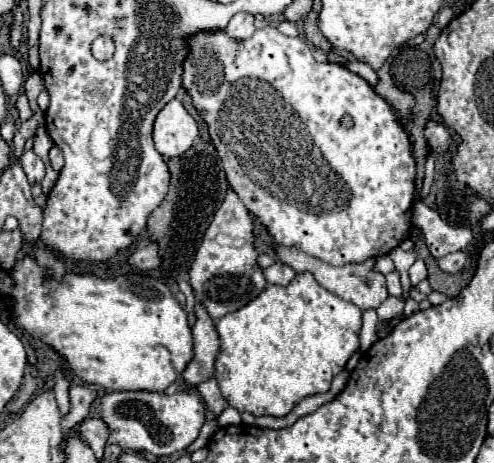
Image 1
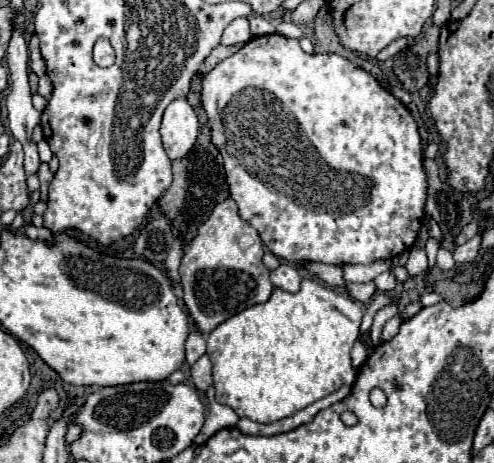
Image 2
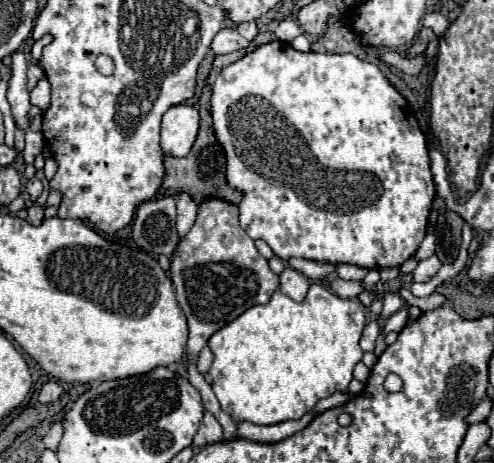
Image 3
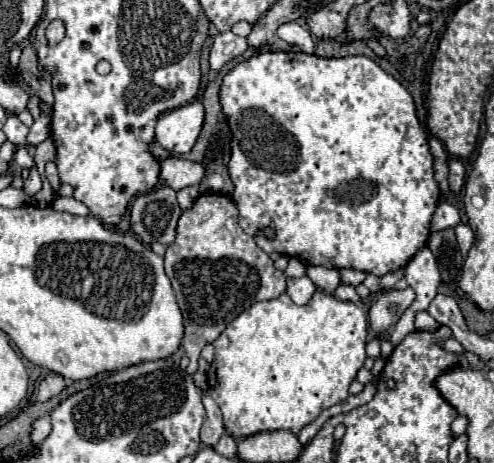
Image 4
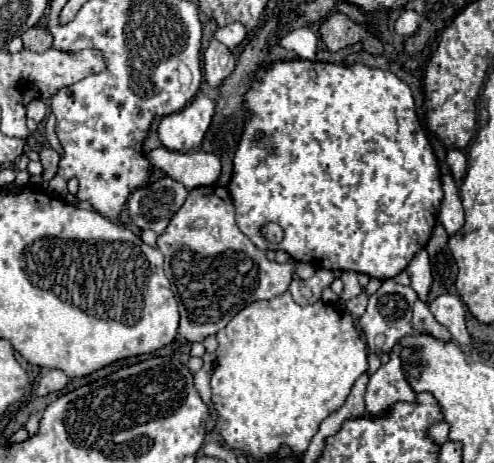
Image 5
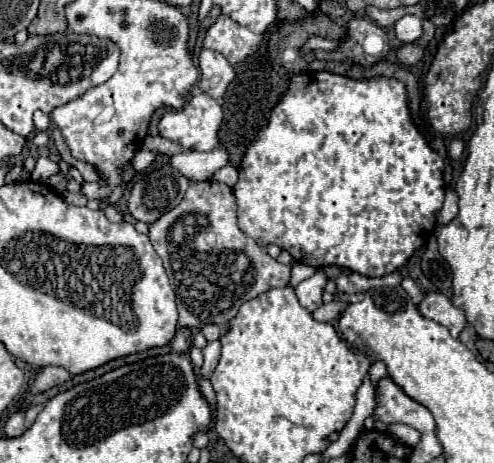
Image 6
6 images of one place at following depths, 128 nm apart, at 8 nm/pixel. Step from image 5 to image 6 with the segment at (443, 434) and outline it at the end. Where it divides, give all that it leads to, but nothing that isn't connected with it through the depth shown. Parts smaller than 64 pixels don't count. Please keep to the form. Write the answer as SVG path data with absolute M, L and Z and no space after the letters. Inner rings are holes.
M392 424L388 430L396 440L406 442L410 446L416 446L420 442L420 436L422 436L418 430L414 430L412 426L404 426L404 424Z

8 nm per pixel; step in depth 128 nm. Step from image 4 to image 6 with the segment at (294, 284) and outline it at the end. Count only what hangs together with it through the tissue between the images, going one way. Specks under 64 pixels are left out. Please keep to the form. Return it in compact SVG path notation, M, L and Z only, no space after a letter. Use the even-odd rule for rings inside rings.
M316 270L314 276L306 278L304 282L300 282L294 292L298 296L298 302L308 308L308 310L316 310L322 306L322 292L324 292L324 286L328 282L328 276L324 270Z

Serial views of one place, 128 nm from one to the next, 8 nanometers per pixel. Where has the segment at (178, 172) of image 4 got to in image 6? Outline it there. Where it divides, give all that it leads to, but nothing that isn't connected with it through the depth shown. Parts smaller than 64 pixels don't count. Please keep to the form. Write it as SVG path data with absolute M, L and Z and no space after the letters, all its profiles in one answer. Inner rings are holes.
M216 148L210 152L186 150L172 156L170 164L190 182L204 182L204 180L210 180L216 170L228 164L228 152L224 152L224 148ZM140 150L140 152L136 152L136 156L134 156L134 160L132 160L132 166L134 166L136 172L142 172L142 170L146 170L148 166L152 166L154 160L156 160L156 152Z

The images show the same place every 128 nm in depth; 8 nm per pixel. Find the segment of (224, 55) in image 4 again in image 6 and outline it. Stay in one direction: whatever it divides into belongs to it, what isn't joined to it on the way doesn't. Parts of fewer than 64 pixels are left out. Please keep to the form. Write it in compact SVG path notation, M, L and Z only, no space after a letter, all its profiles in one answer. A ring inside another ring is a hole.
M202 50L198 58L198 66L200 66L198 88L212 98L220 98L236 76L228 60L220 52L214 52L214 50Z

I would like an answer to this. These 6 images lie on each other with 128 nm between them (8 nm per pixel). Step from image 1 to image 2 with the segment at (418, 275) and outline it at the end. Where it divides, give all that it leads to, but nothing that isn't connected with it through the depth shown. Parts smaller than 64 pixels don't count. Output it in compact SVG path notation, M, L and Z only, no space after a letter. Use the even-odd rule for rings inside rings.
M410 250L410 258L406 262L406 270L408 270L408 276L418 276L426 270L428 266L428 258L426 258L426 252L424 250Z

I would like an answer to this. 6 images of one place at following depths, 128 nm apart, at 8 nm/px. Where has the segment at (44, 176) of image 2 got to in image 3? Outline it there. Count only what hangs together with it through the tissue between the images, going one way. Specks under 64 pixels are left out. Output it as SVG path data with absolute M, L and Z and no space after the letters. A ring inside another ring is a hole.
M38 170L38 172L36 172L36 176L38 176L38 178L40 178L40 182L44 184L44 192L41 193L41 195L38 197L38 200L35 200L33 206L29 208L27 211L26 220L28 220L30 224L34 224L34 226L40 225L40 223L43 220L44 217L43 205L44 202L47 201L47 198L50 193L48 180L44 178L44 172L42 172L42 170Z

